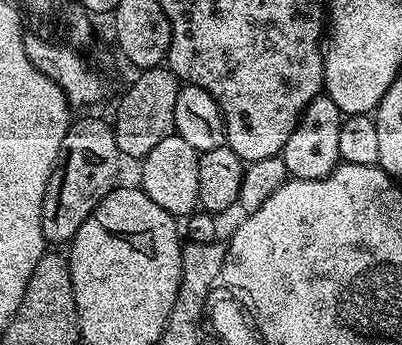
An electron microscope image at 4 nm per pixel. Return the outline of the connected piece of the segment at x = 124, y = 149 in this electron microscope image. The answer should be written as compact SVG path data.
M161 64L149 70L139 71L137 78L124 90L120 103L116 106L116 122L112 131L121 155L125 159L143 160L166 136L176 133L174 124L174 103L178 100L178 92L182 85L174 71Z

